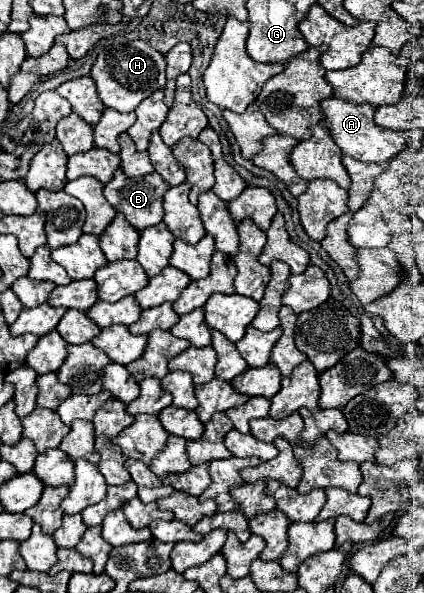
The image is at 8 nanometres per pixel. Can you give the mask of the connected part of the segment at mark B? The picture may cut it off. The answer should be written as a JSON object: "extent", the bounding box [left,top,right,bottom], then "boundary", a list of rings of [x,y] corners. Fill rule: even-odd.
{"extent":[105,170,169,230],"boundary":[[[115,170],[113,180],[105,186],[105,198],[135,230],[143,230],[163,220],[163,196],[167,190],[169,184],[157,172],[129,178]]]}

